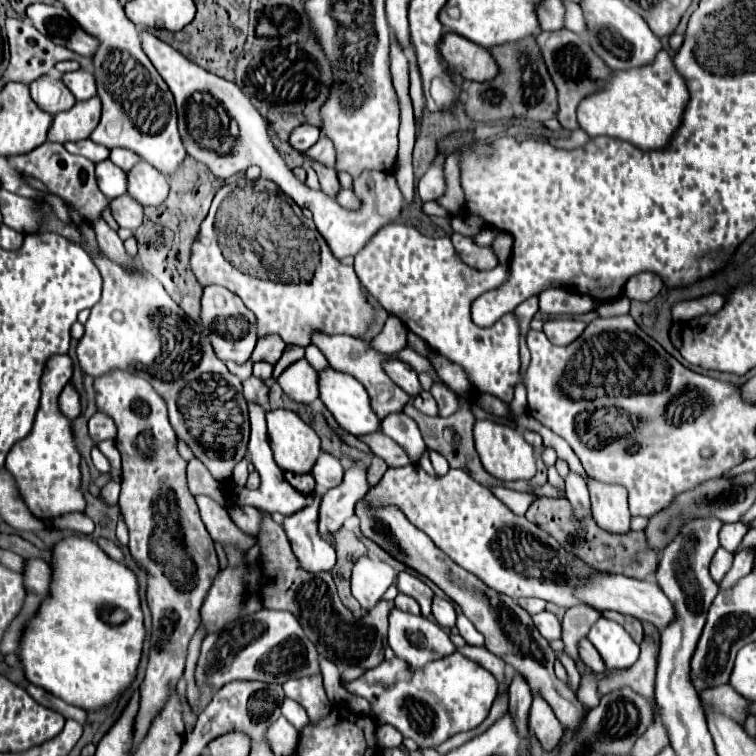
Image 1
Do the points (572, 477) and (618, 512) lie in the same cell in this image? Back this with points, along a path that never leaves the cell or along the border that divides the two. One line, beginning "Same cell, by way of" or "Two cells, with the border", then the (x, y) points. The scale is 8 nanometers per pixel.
Two cells, with the border (585, 478), (585, 480), (587, 481), (589, 498), (591, 501), (591, 514)

